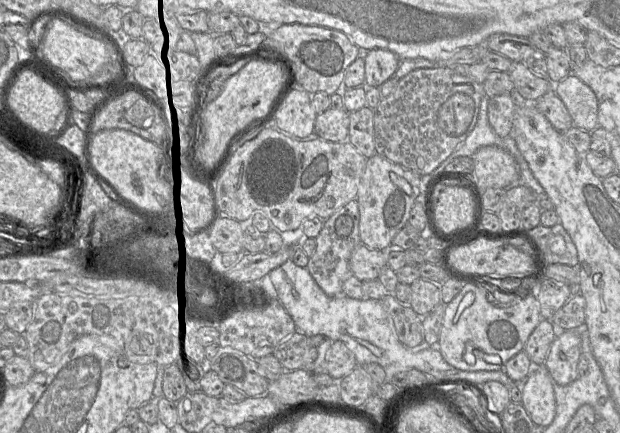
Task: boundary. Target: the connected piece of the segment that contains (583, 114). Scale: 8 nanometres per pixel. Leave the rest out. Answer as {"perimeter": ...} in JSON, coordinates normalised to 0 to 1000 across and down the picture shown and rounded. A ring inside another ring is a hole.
{"perimeter":[[[927,171],[894,194],[892,210],[915,247],[926,291],[950,307],[966,291],[963,224]]]}

